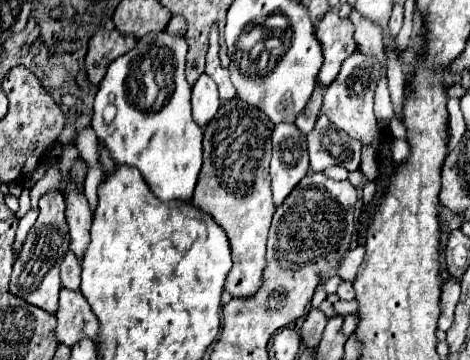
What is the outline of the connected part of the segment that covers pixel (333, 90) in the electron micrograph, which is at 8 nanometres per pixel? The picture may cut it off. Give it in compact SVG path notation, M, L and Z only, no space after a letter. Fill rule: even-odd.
M358 50L356 54L352 54L352 58L348 58L348 62L344 62L340 74L336 76L336 82L332 82L332 86L328 86L324 92L322 112L328 114L328 118L340 130L344 130L352 138L356 138L362 146L370 146L380 136L380 128L378 128L376 116L372 112L374 90L376 90L376 84L380 80L380 74L382 74L380 62L374 56L362 54Z

